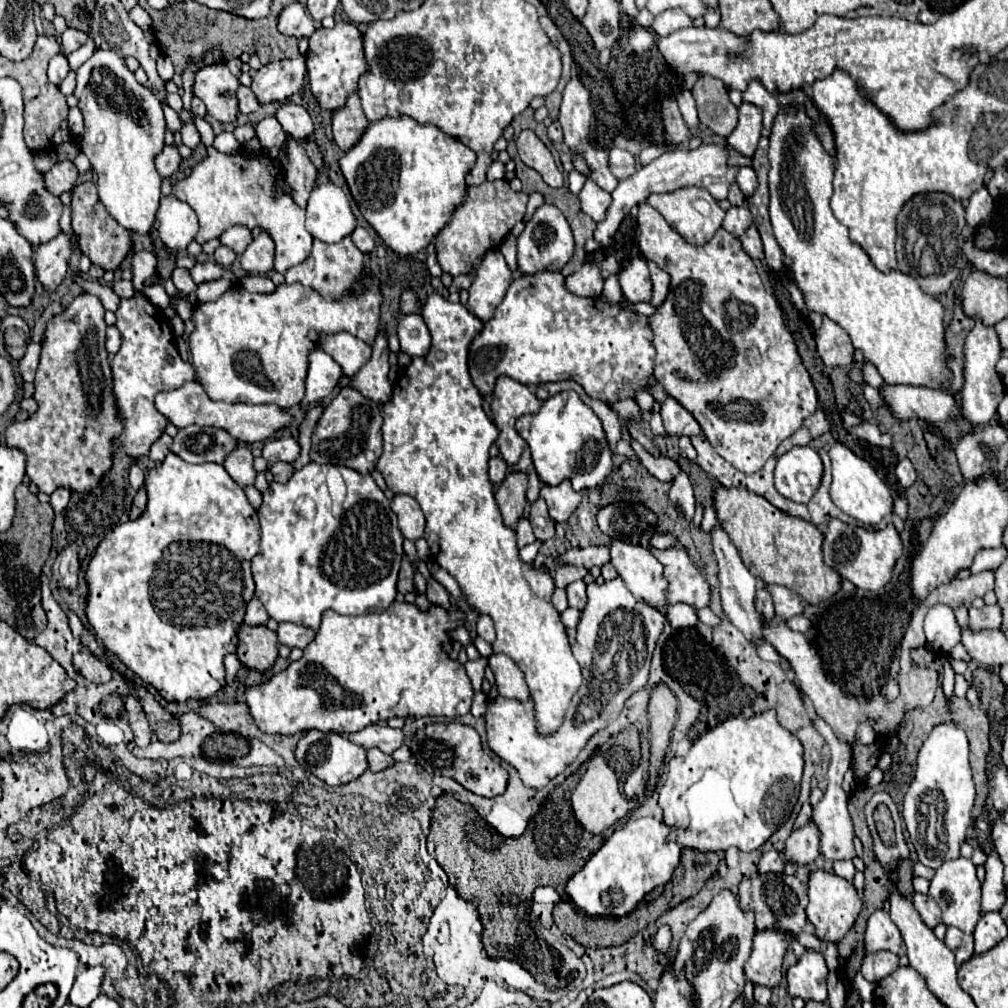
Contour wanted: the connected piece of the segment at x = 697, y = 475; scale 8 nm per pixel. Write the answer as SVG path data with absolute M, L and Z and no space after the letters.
M680 455L676 463L680 465L680 469L682 469L684 473L688 473L690 483L692 483L692 487L694 487L696 503L698 503L698 505L702 505L702 503L708 505L708 503L712 503L712 493L714 493L714 489L718 487L718 483L716 483L714 479L710 479L696 463L692 463L692 461L686 459L684 455Z

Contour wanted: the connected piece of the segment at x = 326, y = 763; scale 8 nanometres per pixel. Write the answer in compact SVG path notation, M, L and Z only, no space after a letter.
M308 731L298 747L296 747L296 759L298 763L312 771L318 779L322 779L328 785L344 785L350 783L354 779L358 779L366 769L368 769L368 761L366 761L366 749L348 741L346 737L342 737L340 733L322 733L322 731Z

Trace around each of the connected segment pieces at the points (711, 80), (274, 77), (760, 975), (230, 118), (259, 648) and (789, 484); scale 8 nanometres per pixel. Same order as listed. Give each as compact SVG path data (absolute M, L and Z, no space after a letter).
M702 75L696 81L692 95L698 105L700 123L716 135L728 137L738 125L738 107L728 99L726 85L716 77Z
M304 57L280 59L258 69L252 81L252 91L260 103L284 102L298 93L304 85L306 63Z
M764 929L754 935L754 951L746 963L746 979L754 985L776 987L782 979L782 961L796 937L780 929Z
M214 63L196 73L194 95L200 97L208 109L208 113L220 123L234 123L240 109L236 91L240 81L232 75L226 63Z
M246 623L238 629L238 659L248 669L268 671L278 657L278 637L268 627L250 627Z
M792 447L776 463L774 487L782 497L806 505L818 491L822 473L822 459L812 447Z

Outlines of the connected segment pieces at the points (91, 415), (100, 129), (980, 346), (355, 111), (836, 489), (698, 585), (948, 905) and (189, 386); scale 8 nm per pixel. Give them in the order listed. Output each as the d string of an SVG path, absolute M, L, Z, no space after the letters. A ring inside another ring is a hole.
M80 293L68 309L64 309L60 315L56 315L46 329L44 335L44 345L42 345L42 355L40 355L40 365L36 371L36 401L38 401L38 411L30 415L26 421L16 421L6 429L6 441L14 447L22 447L28 455L28 467L26 473L34 485L38 485L40 491L52 493L58 487L68 487L74 491L88 491L98 485L98 479L110 469L110 459L112 459L112 439L120 435L122 431L122 421L118 419L118 411L114 407L114 395L112 395L112 371L108 363L108 353L104 347L104 307L96 295L90 293ZM36 441L58 441L60 453L56 447L42 447L36 445ZM52 461L60 461L62 465L52 471L48 467Z
M94 51L94 55L76 71L76 91L78 109L84 115L86 133L82 137L80 149L90 159L92 171L98 175L98 197L106 211L128 231L148 233L154 225L154 211L158 209L160 199L160 173L156 171L154 159L165 146L166 122L160 99L138 83L134 73L126 69L124 61L114 55L114 51ZM110 73L118 77L124 87L138 101L140 113L134 117L128 109L116 109L102 95L94 93L90 83L98 83L98 77Z
M976 319L976 325L972 327L970 335L966 337L964 353L966 353L966 357L964 357L962 411L964 411L966 419L970 419L970 423L974 423L974 427L982 427L982 425L990 423L996 417L996 407L1002 401L1002 395L1006 393L998 373L994 371L996 361L1002 357L1002 347L1000 347L996 329L986 327L986 325L982 325L980 319Z
M350 93L344 107L332 113L332 135L336 145L342 151L348 151L358 141L358 135L362 135L366 127L368 127L368 119L362 111L360 97L358 93Z
M834 443L828 453L830 453L830 459L832 459L832 475L834 475L830 497L832 497L832 501L836 503L838 509L842 509L846 515L858 519L860 523L872 525L872 527L878 525L882 521L882 517L892 513L892 507L894 507L892 493L884 485L884 481L880 481L878 473L870 467L870 463L856 457L842 443Z
M652 547L648 549L664 565L664 575L670 583L668 603L686 603L696 611L710 605L710 585L686 551L682 551L680 547L672 547L666 551L654 551Z
M960 857L954 861L946 861L942 867L938 867L934 879L930 881L928 895L934 897L940 905L944 925L954 925L966 933L974 931L980 919L980 881L976 879L976 867L970 859Z
M188 381L180 389L164 391L156 395L156 407L162 411L162 415L168 417L170 423L174 423L178 429L188 425L208 425L208 427L220 427L230 431L234 439L240 443L256 443L270 439L276 431L286 427L292 421L292 415L278 407L278 405L246 405L246 403L224 403L224 401L212 401L200 381Z

